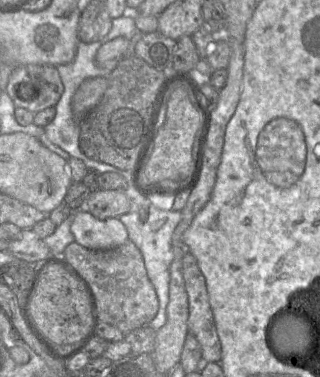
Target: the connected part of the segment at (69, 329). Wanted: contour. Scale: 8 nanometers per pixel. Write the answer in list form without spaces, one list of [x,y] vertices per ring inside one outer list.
[[[48,263],[43,268],[29,300],[28,313],[37,328],[60,353],[67,353],[83,340],[92,322],[85,288],[63,267],[55,263]]]

